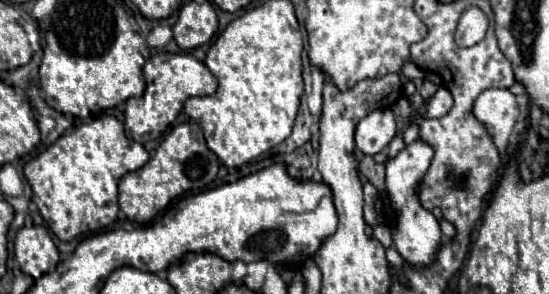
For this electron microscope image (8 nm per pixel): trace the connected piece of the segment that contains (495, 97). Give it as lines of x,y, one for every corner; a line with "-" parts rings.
487,89
475,101
475,117
487,125
497,149
505,155
513,127
521,119
517,97
509,89

